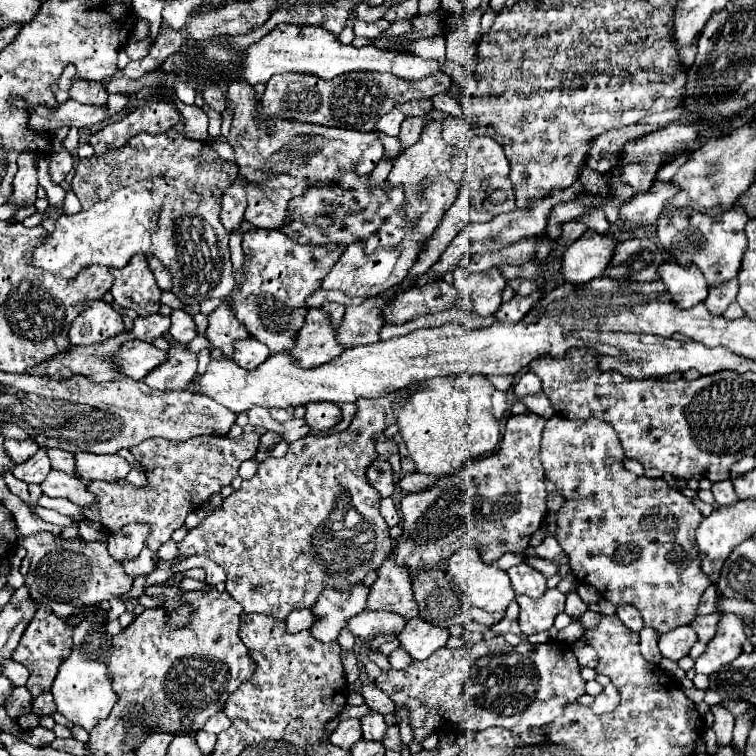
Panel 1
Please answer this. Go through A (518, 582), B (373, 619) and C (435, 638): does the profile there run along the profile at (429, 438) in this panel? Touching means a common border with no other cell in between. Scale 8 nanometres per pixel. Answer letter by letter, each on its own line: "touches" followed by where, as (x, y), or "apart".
A: apart
B: apart
C: apart

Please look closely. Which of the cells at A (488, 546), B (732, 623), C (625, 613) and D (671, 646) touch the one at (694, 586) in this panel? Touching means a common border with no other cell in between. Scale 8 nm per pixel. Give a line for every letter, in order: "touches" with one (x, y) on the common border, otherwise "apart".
A: touches (540, 450)
B: apart
C: touches (635, 608)
D: touches (675, 628)

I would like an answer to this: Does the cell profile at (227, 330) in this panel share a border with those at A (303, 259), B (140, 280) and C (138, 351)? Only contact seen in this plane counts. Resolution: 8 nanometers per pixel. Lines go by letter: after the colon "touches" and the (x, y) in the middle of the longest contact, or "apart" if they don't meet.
A: touches (237, 318)
B: apart
C: apart

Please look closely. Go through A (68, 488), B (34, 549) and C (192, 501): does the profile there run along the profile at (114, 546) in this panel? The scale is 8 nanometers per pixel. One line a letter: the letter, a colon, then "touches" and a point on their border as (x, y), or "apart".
A: apart
B: touches (111, 555)
C: touches (137, 521)

